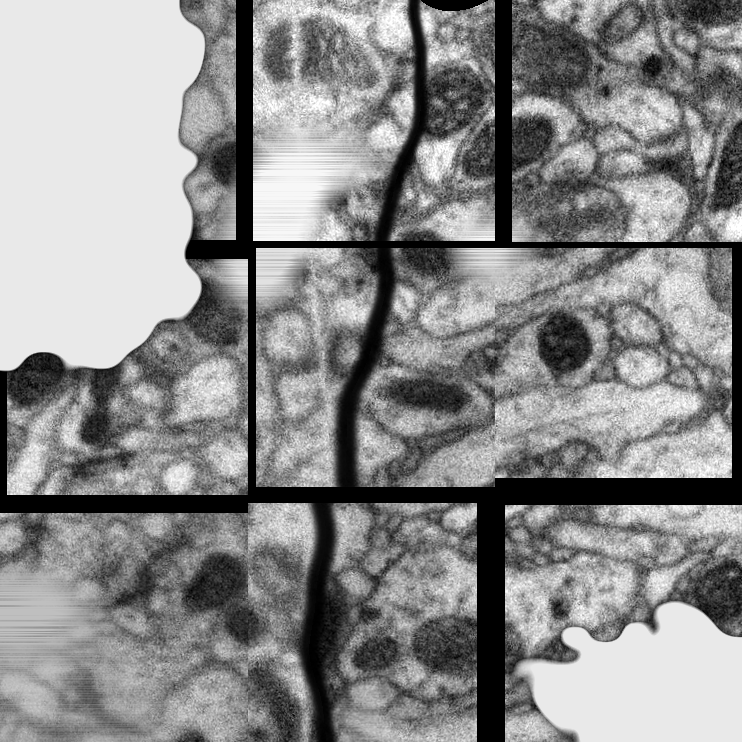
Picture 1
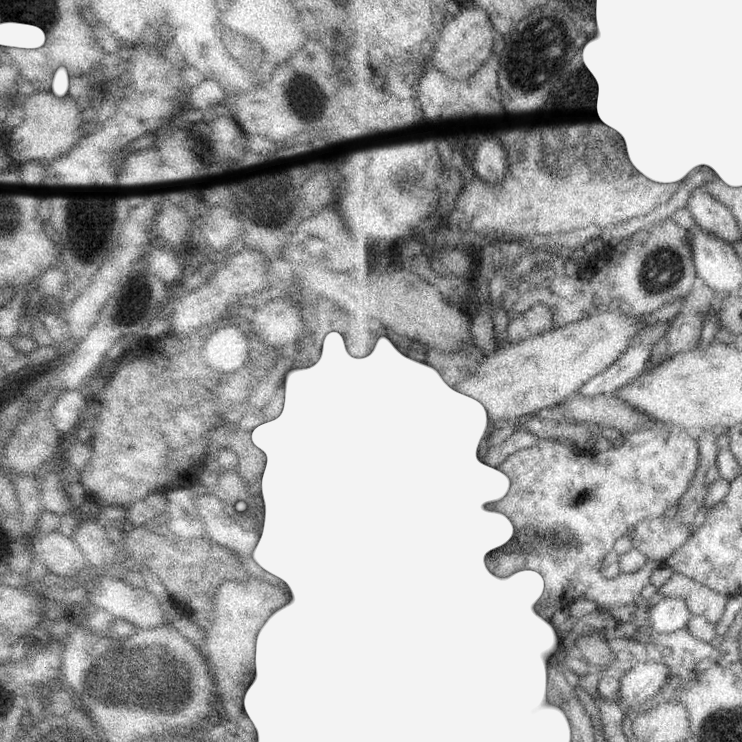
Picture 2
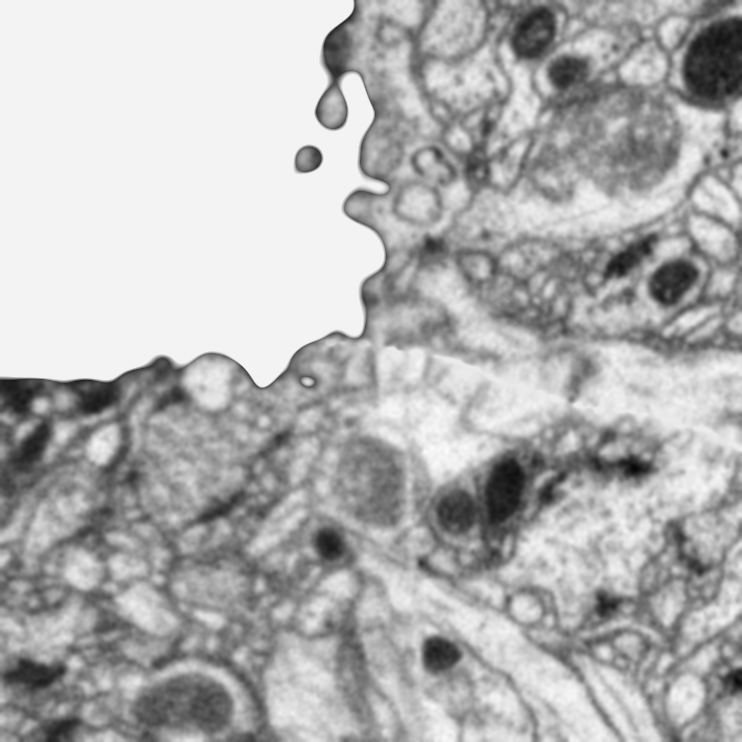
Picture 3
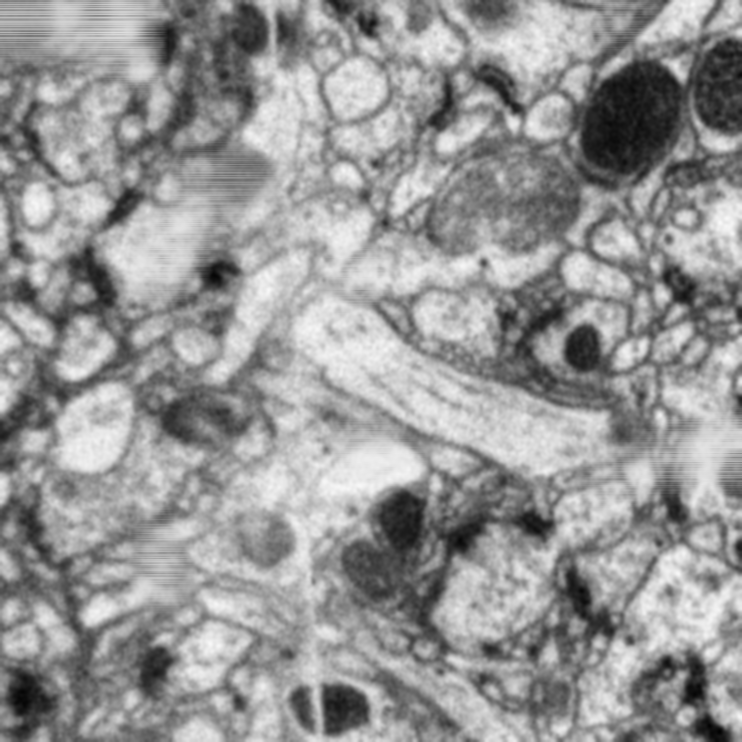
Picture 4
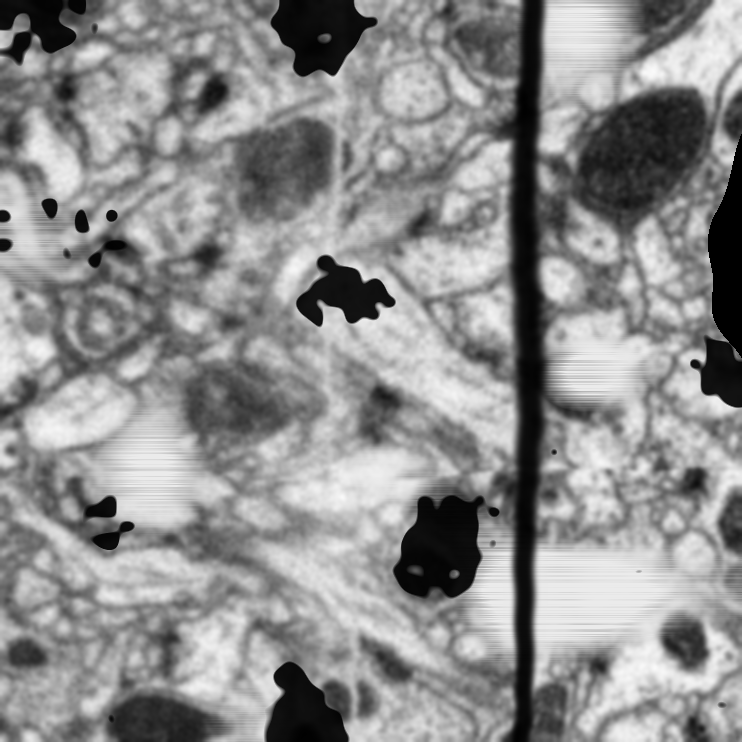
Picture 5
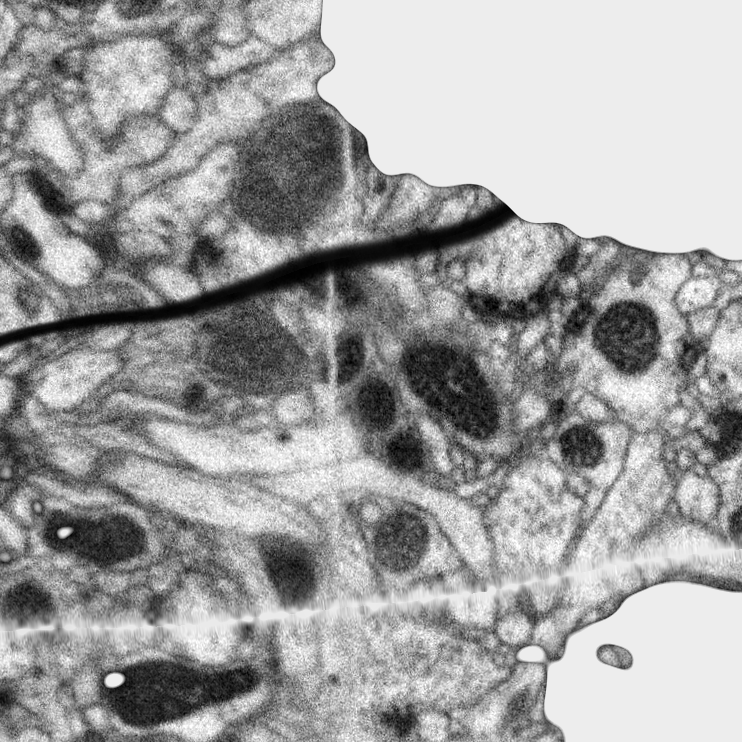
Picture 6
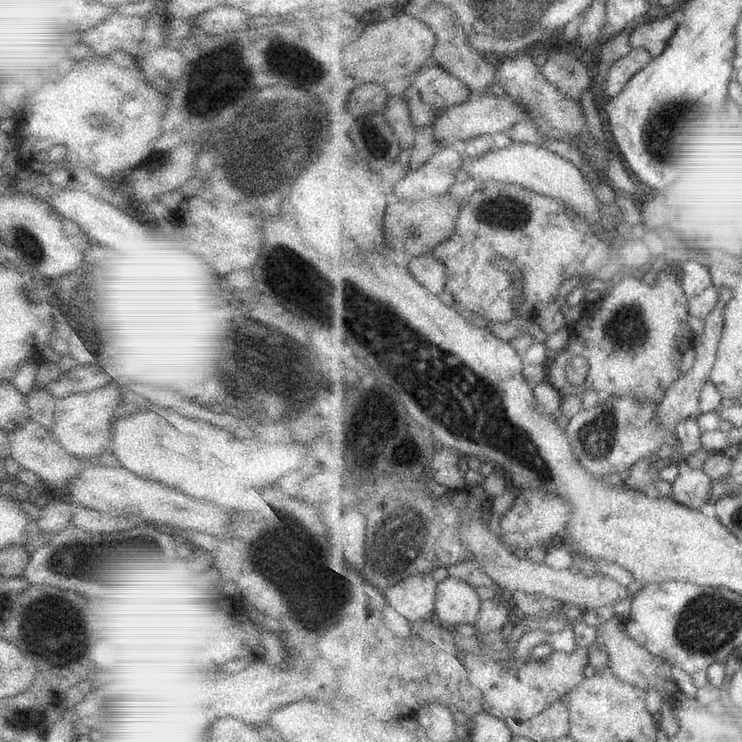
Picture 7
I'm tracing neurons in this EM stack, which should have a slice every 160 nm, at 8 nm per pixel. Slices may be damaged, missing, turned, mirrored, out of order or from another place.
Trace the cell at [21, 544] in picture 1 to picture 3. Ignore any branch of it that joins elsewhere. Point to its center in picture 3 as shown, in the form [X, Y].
[103, 446]

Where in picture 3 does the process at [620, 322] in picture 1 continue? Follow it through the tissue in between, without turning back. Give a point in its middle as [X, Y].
[713, 196]

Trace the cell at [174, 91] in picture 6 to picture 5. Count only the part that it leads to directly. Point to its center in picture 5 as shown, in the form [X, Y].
[169, 131]

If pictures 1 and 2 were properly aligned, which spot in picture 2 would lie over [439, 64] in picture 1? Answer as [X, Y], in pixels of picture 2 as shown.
[528, 2]

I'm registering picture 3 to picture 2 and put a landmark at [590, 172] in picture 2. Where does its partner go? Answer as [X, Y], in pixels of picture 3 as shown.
[603, 186]

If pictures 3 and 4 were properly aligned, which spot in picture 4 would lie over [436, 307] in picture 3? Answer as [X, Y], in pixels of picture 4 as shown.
[351, 366]

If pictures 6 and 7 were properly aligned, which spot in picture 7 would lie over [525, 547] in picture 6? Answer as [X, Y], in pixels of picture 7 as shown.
[525, 545]

